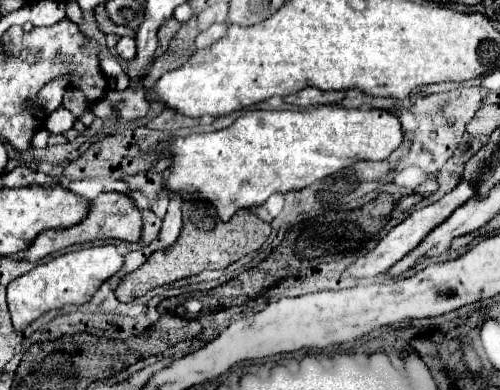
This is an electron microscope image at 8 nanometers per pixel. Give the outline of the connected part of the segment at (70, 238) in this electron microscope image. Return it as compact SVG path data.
M104 192L100 194L96 200L92 200L90 206L90 214L76 226L66 228L66 230L46 230L42 232L26 250L26 260L30 262L38 262L44 256L58 252L62 248L74 246L74 244L84 244L84 242L92 242L92 240L106 240L106 238L116 238L116 240L124 240L124 242L138 242L142 236L142 212L140 208L134 204L134 200L128 194L120 194L120 192Z

